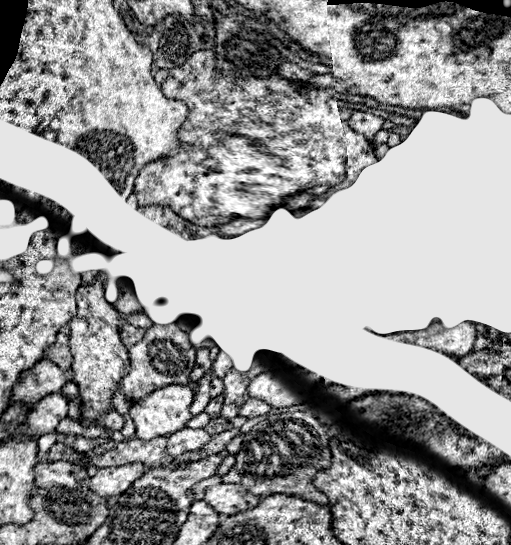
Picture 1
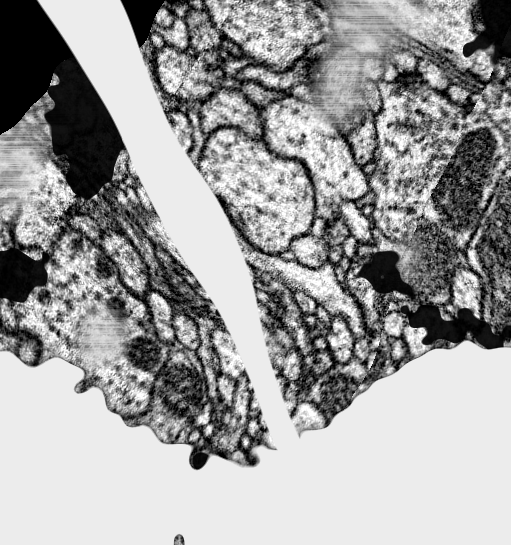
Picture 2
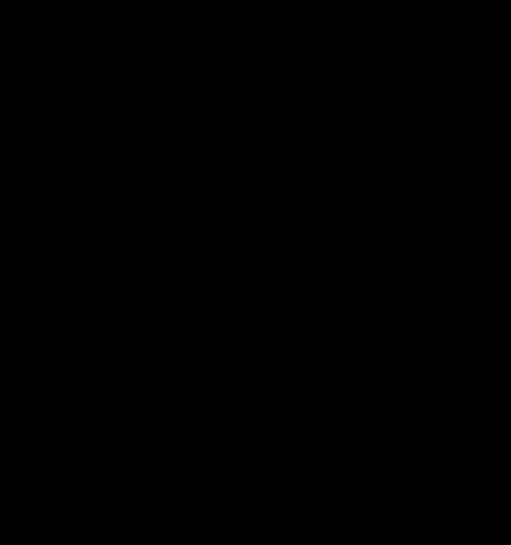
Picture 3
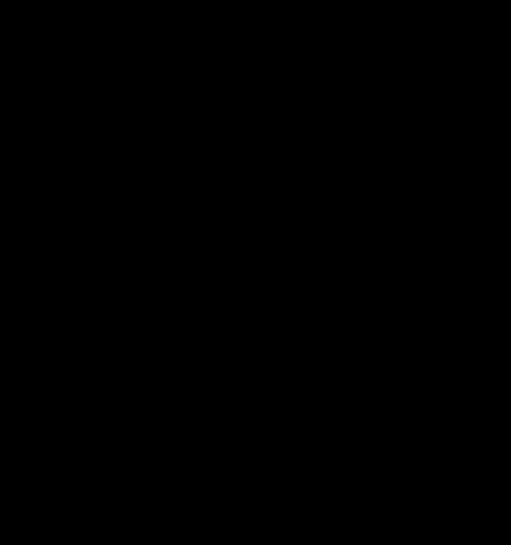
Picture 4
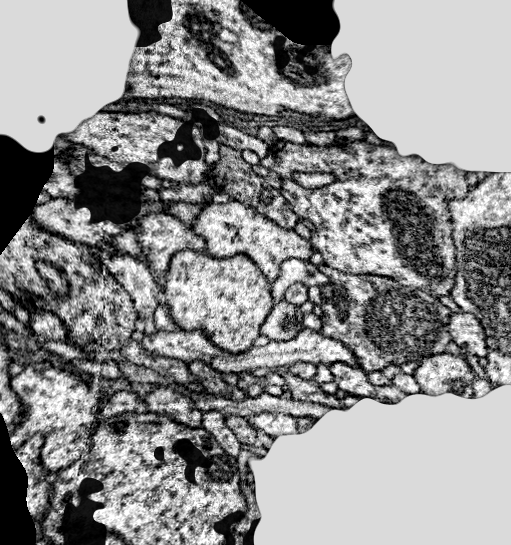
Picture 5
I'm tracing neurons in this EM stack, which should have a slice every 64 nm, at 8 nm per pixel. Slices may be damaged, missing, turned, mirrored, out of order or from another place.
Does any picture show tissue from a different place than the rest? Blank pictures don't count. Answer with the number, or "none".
none

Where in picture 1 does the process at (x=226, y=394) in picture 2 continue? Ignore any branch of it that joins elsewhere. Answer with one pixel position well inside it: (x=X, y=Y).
(x=252, y=408)

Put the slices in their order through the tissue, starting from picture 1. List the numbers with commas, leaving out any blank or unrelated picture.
1, 5, 2

